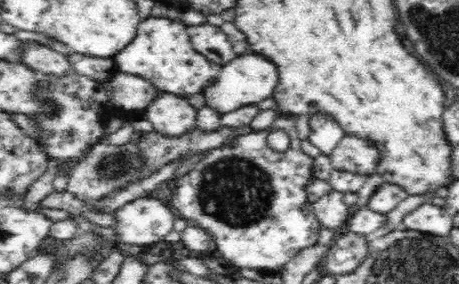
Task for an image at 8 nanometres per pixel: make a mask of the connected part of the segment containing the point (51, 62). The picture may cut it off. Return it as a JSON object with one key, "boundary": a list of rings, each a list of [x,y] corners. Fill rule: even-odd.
{"boundary":[[[20,41],[19,44],[23,42],[25,45],[23,45],[22,63],[31,70],[53,75],[65,75],[66,72],[73,70],[69,60],[49,46],[31,41]]]}

